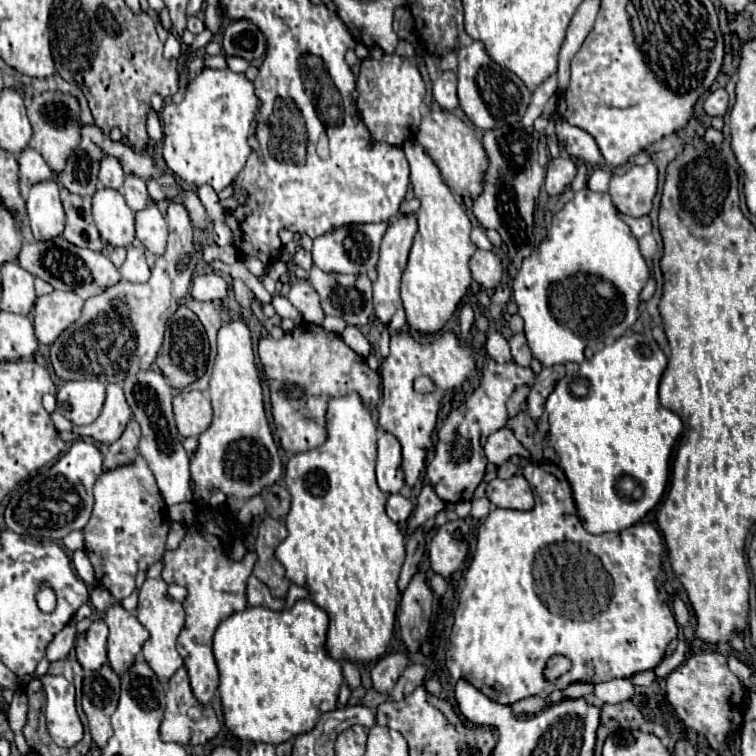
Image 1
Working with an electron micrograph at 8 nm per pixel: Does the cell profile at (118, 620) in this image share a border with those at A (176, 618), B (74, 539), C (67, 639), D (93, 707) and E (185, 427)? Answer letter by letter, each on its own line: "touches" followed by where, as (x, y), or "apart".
A: touches (145, 628)
B: apart
C: apart
D: touches (113, 669)
E: apart

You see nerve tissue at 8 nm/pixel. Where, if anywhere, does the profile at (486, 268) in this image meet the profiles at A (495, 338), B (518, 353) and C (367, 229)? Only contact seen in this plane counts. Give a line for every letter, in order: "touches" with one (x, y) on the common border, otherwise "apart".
A: apart
B: apart
C: apart

